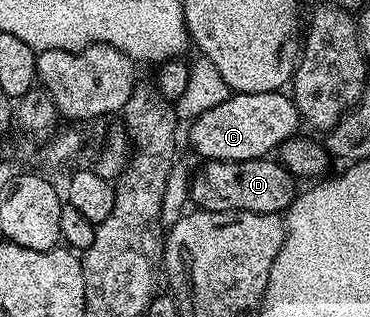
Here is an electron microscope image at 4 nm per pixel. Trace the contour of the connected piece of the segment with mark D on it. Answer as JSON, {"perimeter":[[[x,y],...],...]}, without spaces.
{"perimeter":[[[273,157],[253,158],[243,162],[203,161],[190,180],[189,201],[208,212],[256,212],[281,215],[296,197],[296,179]]]}

